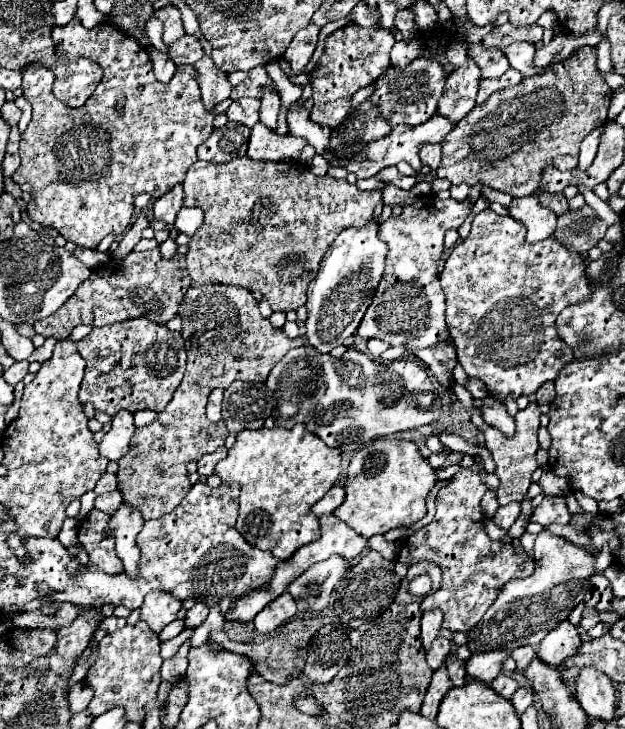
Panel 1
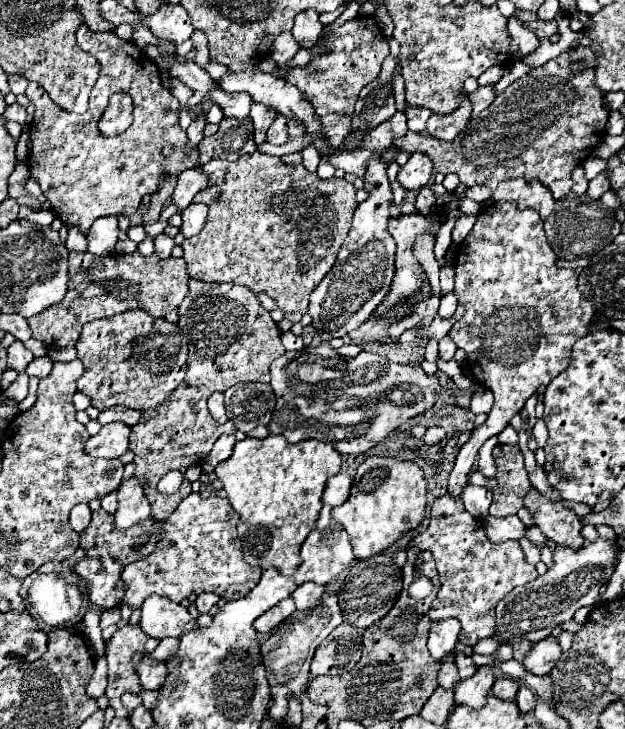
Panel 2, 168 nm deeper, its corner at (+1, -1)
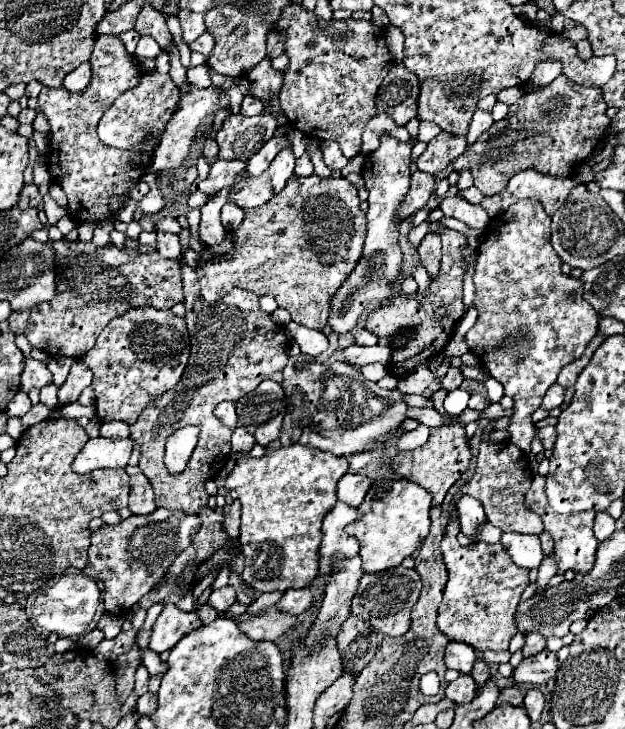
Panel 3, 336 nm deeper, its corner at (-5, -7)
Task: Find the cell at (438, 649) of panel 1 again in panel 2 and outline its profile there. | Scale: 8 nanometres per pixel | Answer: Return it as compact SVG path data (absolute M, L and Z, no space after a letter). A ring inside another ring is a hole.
M442 662L440 670L438 670L438 684L442 688L452 688L454 682L458 682L458 670L456 670L454 662Z

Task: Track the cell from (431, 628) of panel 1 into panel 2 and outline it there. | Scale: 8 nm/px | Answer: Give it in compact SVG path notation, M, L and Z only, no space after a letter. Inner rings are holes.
M446 618L442 622L432 622L430 634L428 634L428 650L434 660L442 660L448 656L448 652L454 650L458 642L460 622L456 618Z

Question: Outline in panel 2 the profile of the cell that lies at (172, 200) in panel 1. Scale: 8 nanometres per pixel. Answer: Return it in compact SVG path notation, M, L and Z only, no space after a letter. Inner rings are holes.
M196 168L194 170L186 170L178 176L174 194L172 194L172 204L178 208L178 212L182 212L186 206L192 204L192 198L204 190L208 186L208 178L204 174L200 174Z

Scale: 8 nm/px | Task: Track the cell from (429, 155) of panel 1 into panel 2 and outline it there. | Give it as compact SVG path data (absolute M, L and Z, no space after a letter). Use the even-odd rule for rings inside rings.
M412 154L410 160L400 168L398 182L406 190L420 190L428 184L432 176L432 162L424 154Z

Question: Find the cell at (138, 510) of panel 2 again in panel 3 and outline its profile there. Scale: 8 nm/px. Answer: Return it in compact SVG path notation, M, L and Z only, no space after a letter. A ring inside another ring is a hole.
M144 474L130 476L130 504L128 508L132 514L152 514L156 510L154 504L154 492L150 486L150 480Z

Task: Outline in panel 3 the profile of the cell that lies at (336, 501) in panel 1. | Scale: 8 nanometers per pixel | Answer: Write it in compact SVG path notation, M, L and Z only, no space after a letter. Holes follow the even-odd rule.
M346 474L338 482L338 500L346 502L350 506L360 506L364 502L368 486L372 486L372 480L368 476Z

